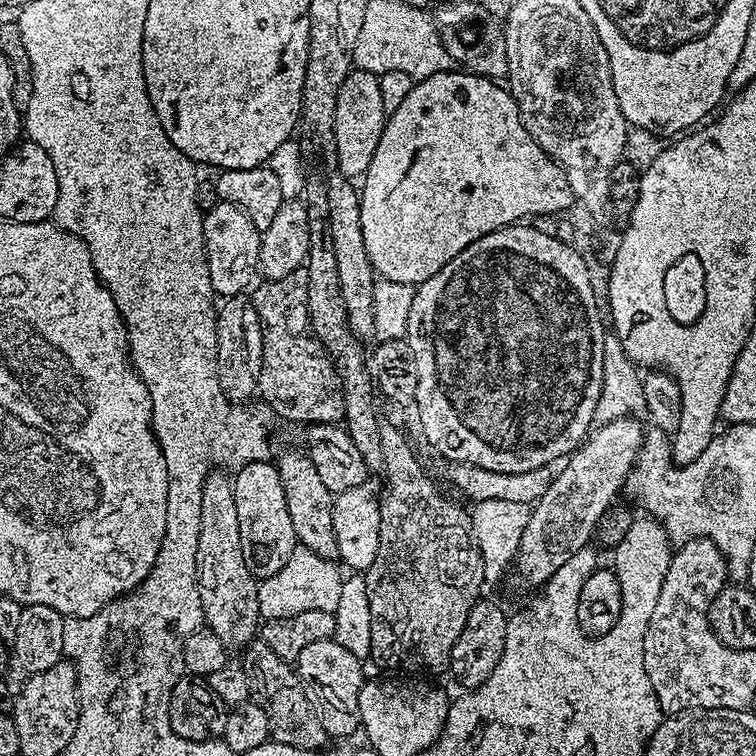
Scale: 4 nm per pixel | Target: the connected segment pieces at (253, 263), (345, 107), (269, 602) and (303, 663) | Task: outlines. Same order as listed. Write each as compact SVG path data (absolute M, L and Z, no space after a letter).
M223 202L213 203L212 209L204 212L204 253L208 259L208 273L213 293L217 297L227 298L243 293L255 277L260 262L261 232L254 222L238 210L238 206L230 206Z
M353 67L346 74L346 82L338 90L338 106L334 106L334 157L339 175L345 178L360 178L370 166L370 158L374 158L374 150L378 150L378 142L382 138L382 130L386 113L382 106L382 94L378 91L379 75Z
M296 547L286 558L286 566L278 574L265 576L258 583L258 610L261 621L274 618L294 618L294 614L303 614L305 610L338 610L338 597L342 595L344 580L341 569L335 563L309 548Z
M335 638L314 642L306 646L302 654L298 654L294 667L301 682L310 689L318 705L320 721L329 737L348 736L355 728L357 731L361 727L358 694L366 679L365 665L354 654L350 654L350 650L338 646Z

